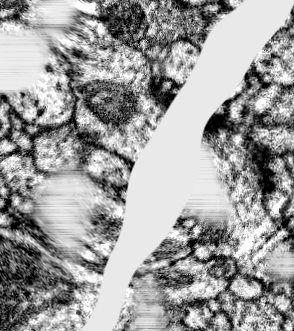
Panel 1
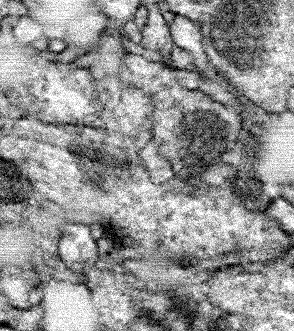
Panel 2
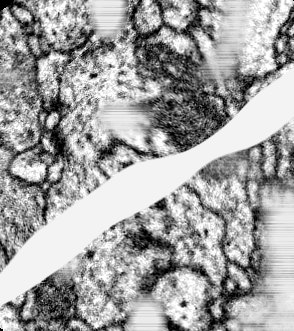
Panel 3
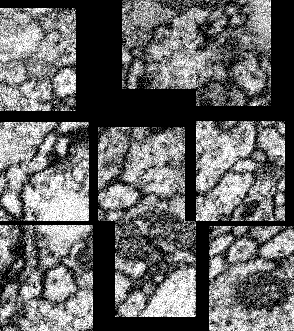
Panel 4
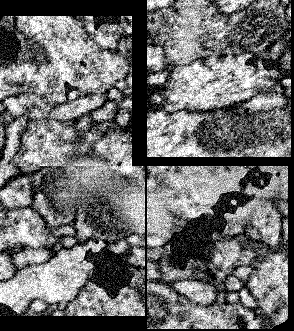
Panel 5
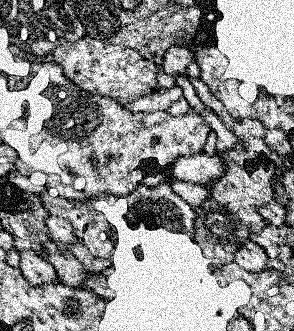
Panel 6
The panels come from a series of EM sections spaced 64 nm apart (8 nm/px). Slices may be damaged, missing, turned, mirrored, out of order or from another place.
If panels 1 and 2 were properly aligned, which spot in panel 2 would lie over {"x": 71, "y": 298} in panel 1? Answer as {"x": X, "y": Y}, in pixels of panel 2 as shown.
{"x": 267, "y": 62}

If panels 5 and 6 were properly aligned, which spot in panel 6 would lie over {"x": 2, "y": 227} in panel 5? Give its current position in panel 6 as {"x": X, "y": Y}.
{"x": 256, "y": 289}

